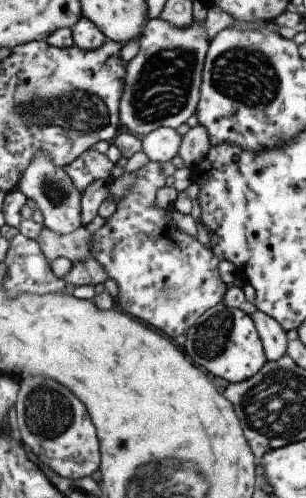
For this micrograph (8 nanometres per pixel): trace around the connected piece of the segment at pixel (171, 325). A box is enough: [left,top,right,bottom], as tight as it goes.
[91,162,229,341]

